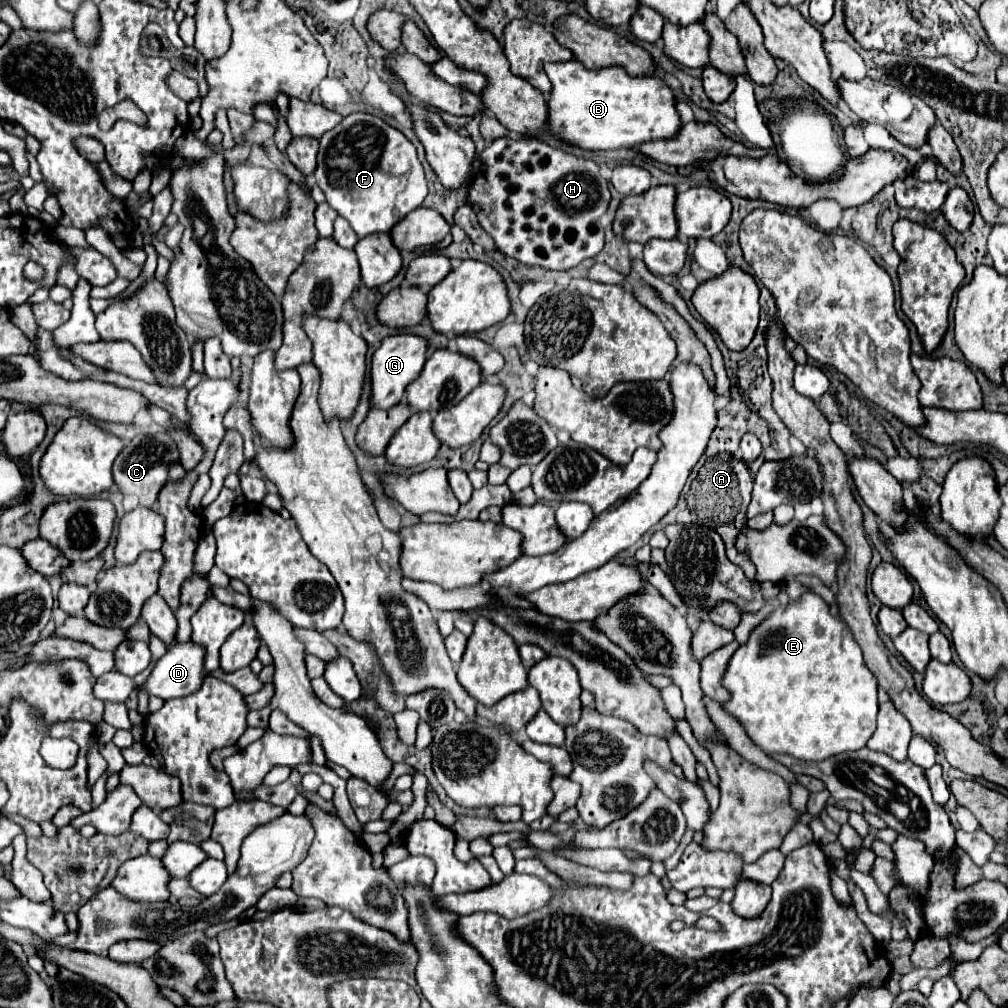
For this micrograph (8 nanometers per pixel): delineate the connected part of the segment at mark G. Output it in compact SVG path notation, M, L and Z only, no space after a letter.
M397 333L397 335L385 337L371 361L371 379L373 379L371 403L379 409L389 409L397 405L403 399L407 385L419 377L425 365L425 359L427 359L427 339L411 333Z

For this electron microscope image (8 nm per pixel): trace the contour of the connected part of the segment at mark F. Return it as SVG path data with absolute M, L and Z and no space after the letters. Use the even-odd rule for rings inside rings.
M369 113L347 115L319 139L315 177L327 203L349 221L359 239L377 231L391 231L407 213L421 207L427 195L425 173L413 143Z

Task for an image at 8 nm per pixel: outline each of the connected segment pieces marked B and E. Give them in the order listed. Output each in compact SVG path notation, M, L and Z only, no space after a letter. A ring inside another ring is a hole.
M571 59L567 63L547 63L545 73L553 85L549 99L549 131L561 135L565 141L583 149L619 149L633 147L645 141L675 137L681 129L681 119L675 109L673 91L659 77L633 77L623 67L603 67L585 69L579 61Z
M803 593L795 603L777 607L751 631L749 641L729 661L723 687L731 691L731 701L723 707L737 717L747 735L765 753L787 753L805 761L823 761L831 755L865 747L877 725L877 679L867 669L861 647L855 643L849 627L815 593Z

